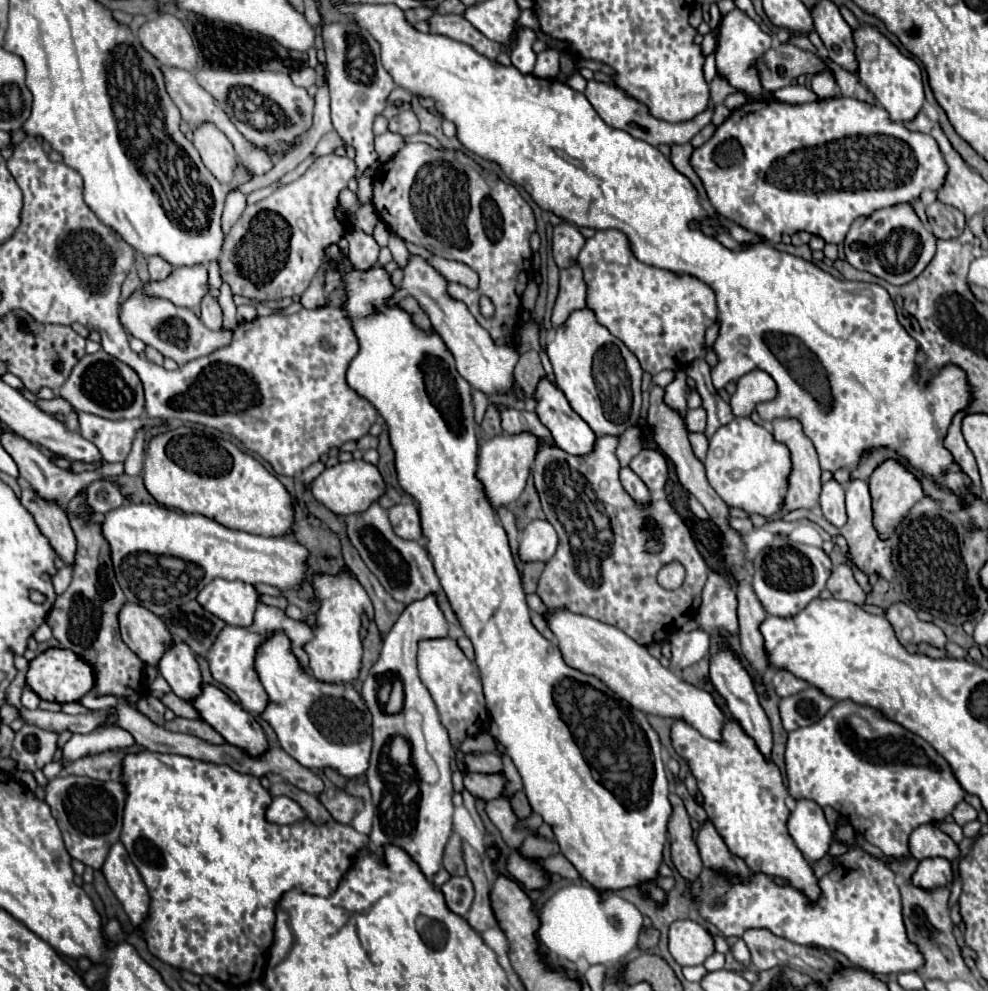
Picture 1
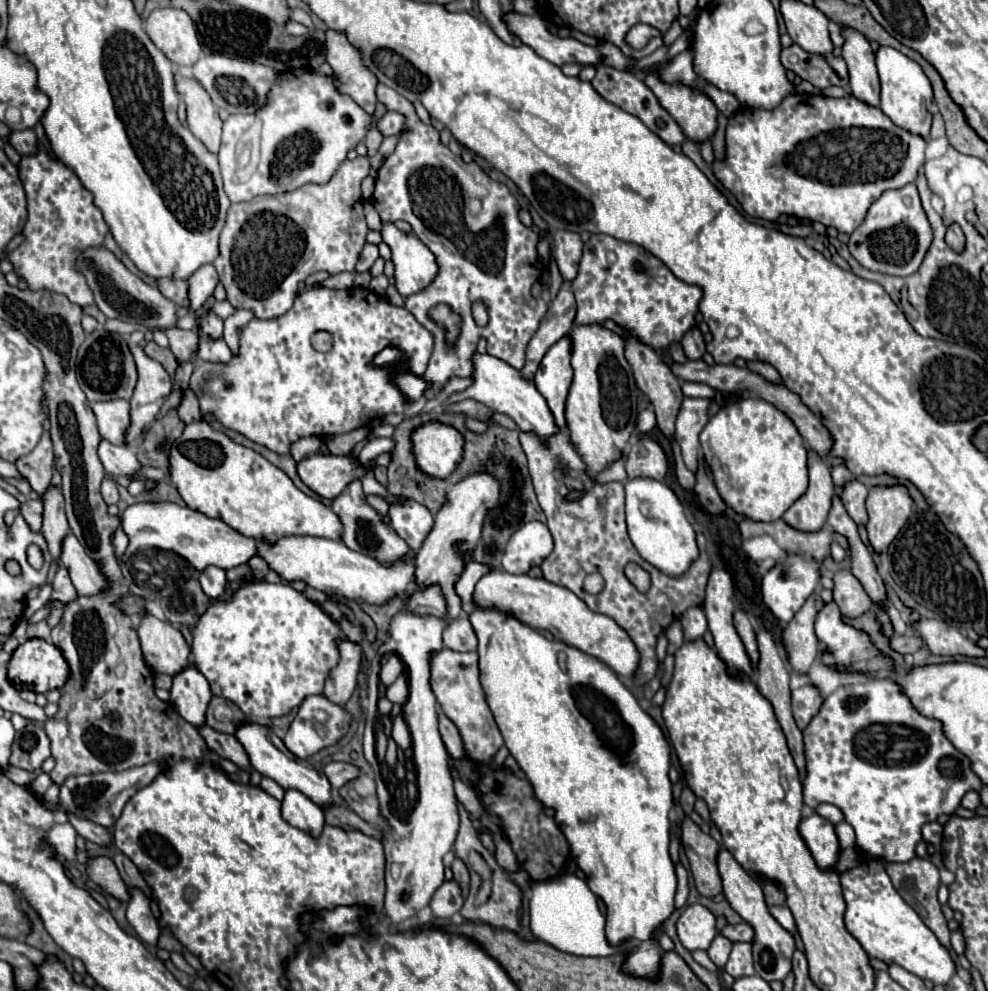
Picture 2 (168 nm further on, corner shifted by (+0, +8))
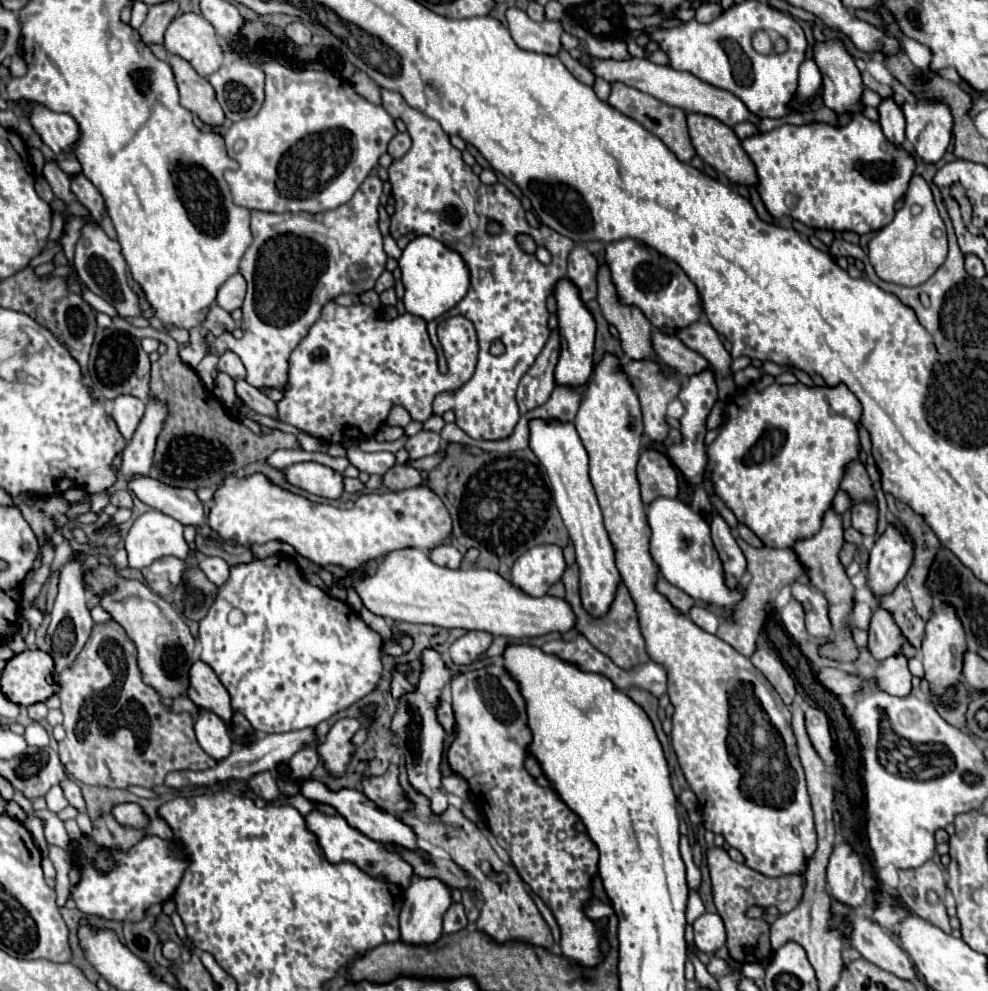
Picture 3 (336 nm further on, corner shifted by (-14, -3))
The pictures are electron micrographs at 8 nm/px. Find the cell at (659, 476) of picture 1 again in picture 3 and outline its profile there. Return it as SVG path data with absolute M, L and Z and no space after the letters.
M655 449L643 451L637 465L637 477L645 505L657 497L677 497L677 469L667 455Z

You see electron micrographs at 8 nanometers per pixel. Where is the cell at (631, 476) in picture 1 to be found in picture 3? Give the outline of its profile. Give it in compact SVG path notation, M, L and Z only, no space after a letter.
M659 497L647 505L647 521L651 529L649 537L649 553L659 567L659 573L675 587L691 595L693 599L701 599L707 603L713 603L717 607L731 607L739 603L743 597L743 589L729 591L723 583L723 567L719 557L713 557L713 565L707 567L701 563L703 557L703 545L711 545L711 531L705 519L695 513L689 505L685 505L679 499L667 499Z

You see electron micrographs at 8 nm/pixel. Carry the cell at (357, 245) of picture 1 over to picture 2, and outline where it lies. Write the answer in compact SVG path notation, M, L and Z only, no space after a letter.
M365 244L363 252L361 252L361 258L359 258L359 262L357 262L357 272L367 272L367 270L373 266L373 262L375 262L377 258L379 258L377 246Z

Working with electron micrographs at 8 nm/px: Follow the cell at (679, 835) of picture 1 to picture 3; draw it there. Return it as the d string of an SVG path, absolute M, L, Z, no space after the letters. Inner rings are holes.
M711 845L707 849L707 867L711 875L711 893L713 903L717 907L717 913L721 915L725 929L727 929L727 947L731 959L737 963L753 963L763 961L771 957L769 951L769 925L765 921L753 921L745 917L745 909L751 905L777 905L781 913L789 913L799 905L799 899L803 899L803 887L799 875L787 875L787 877L765 877L753 869L749 869L743 863L733 861L725 849ZM787 889L787 899L781 899L781 891Z

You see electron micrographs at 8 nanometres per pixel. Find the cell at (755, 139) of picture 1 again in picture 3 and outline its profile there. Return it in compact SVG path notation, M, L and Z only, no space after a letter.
M855 115L847 125L807 123L807 125L781 125L767 133L757 133L741 141L743 149L755 163L757 191L765 209L773 219L785 215L815 227L829 231L853 231L867 235L883 229L895 217L895 203L903 199L911 177L915 175L917 161L911 151L895 147L885 135L877 121Z

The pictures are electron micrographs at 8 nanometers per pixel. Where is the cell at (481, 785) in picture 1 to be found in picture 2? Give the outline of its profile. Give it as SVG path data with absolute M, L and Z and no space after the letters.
M439 712L439 732L441 732L441 738L443 738L443 742L445 742L447 752L449 752L453 758L463 760L463 758L465 758L465 752L463 752L463 744L461 744L459 732L457 732L455 724L453 724L443 712Z

